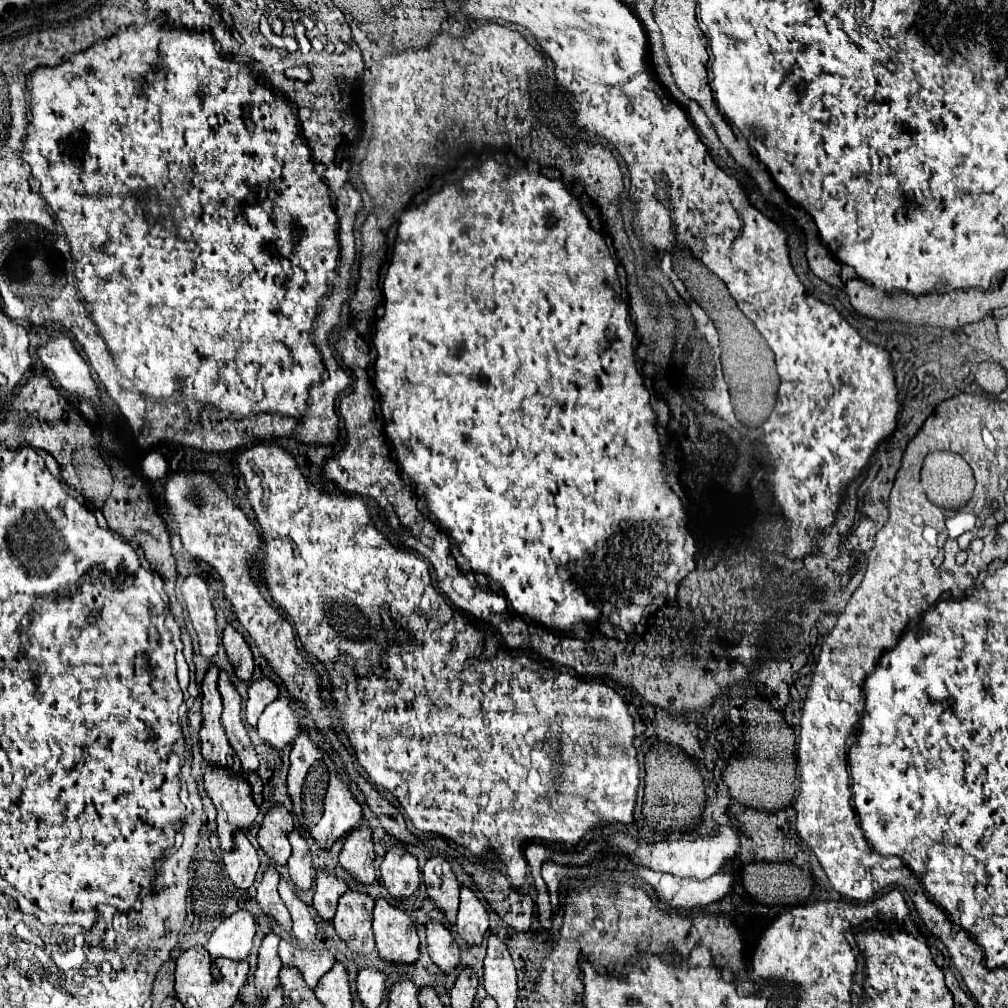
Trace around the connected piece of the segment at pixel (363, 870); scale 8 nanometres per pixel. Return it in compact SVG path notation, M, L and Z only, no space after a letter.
M364 824L346 836L342 846L338 866L346 870L354 880L362 884L372 884L374 876L374 844L370 838L370 828Z

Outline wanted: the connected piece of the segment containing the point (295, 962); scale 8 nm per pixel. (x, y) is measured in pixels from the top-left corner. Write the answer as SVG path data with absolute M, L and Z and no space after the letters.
M282 940L278 948L280 960L284 966L298 968L302 978L308 982L308 988L316 988L318 980L332 968L334 958L330 952L310 952L306 948L298 948L290 940Z

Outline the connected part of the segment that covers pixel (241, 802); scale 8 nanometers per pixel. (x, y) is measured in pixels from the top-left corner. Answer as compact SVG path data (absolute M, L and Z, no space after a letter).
M206 768L204 790L216 806L216 834L220 838L220 850L234 850L234 834L248 830L256 816L258 806L252 802L252 790L246 782L236 782L228 774L216 774L212 768Z

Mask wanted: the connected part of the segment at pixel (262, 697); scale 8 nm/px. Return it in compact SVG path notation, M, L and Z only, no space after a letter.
M264 678L264 680L252 682L250 688L248 688L248 702L246 702L246 712L244 712L246 722L250 726L256 726L256 722L258 722L260 714L264 712L264 708L270 702L274 702L278 696L280 696L280 690L272 680Z

